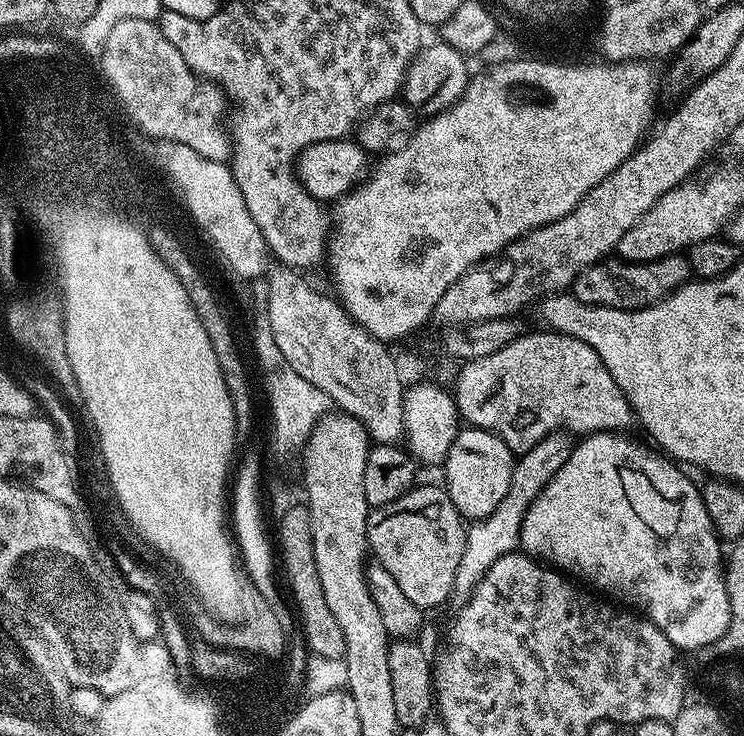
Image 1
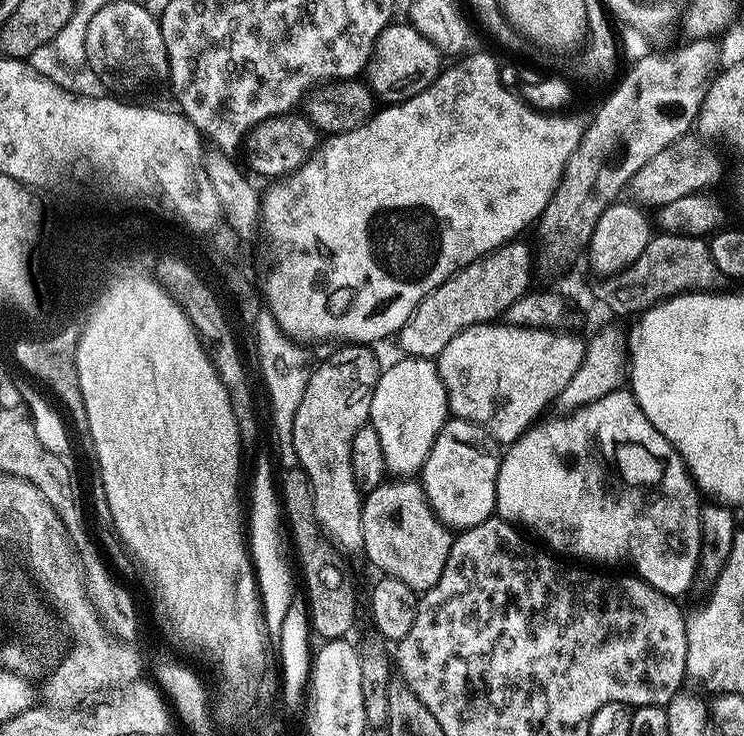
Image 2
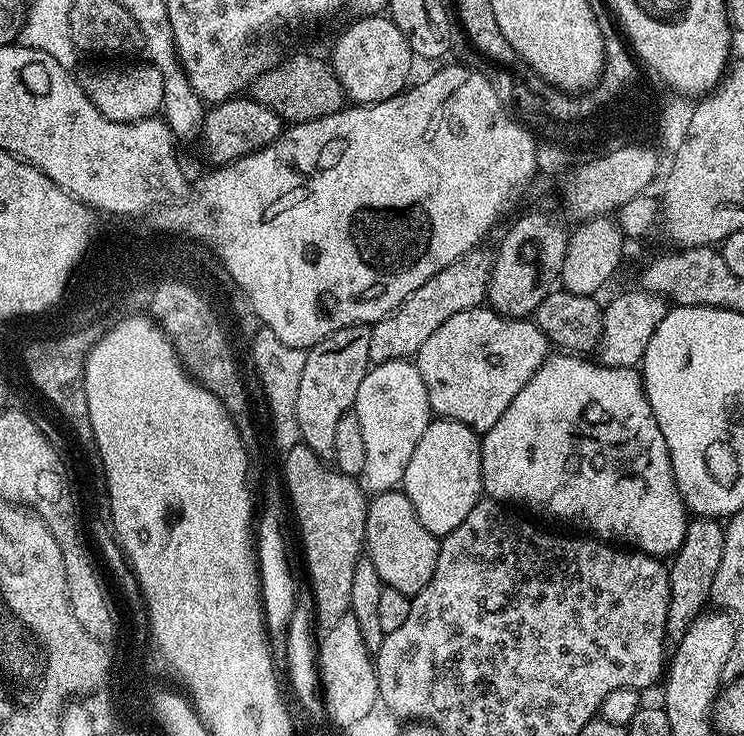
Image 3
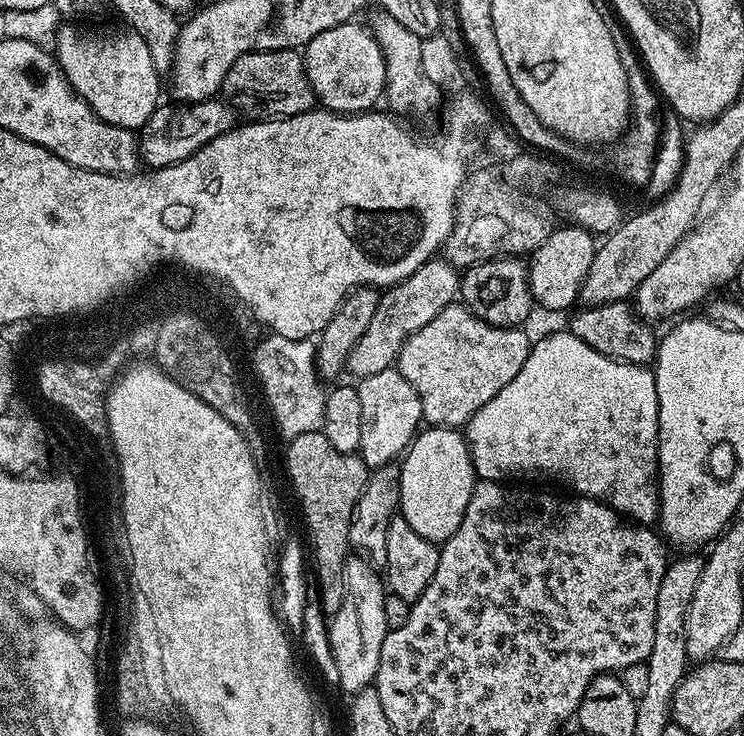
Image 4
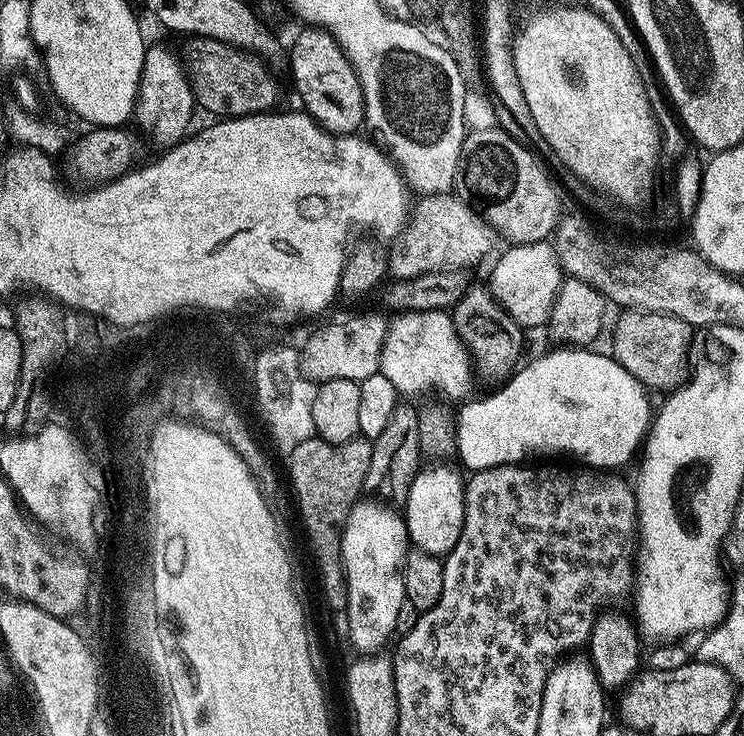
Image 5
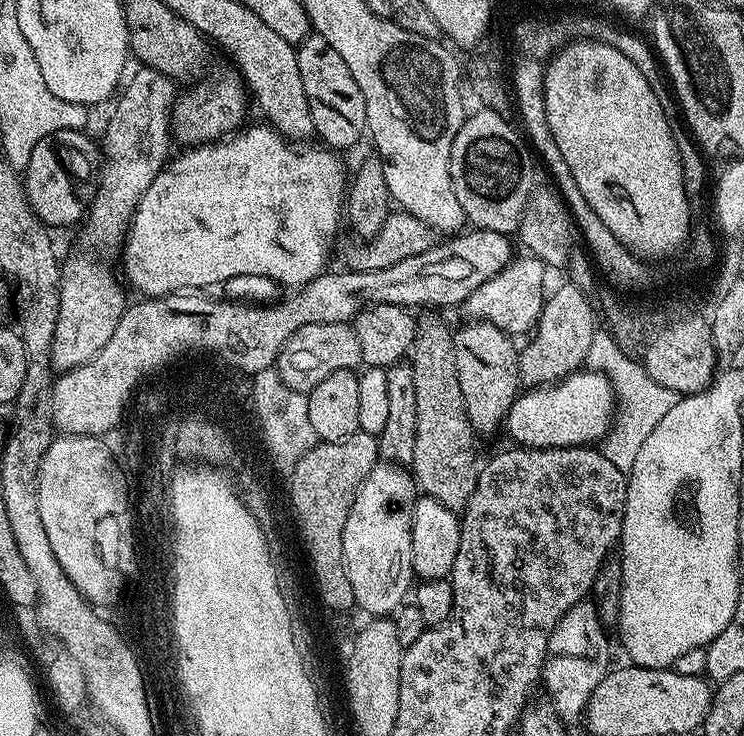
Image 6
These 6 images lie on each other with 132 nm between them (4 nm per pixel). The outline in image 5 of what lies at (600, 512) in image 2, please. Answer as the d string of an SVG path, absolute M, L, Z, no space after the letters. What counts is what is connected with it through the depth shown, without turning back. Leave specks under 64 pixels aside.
M556 346L553 352L548 352L545 356L540 356L537 360L532 360L524 369L511 373L509 384L501 386L497 392L492 392L489 396L484 396L481 400L477 398L469 399L467 402L459 405L460 413L455 413L454 423L456 426L456 451L455 455L460 456L459 463L470 468L473 473L486 470L492 467L502 467L504 465L523 465L527 456L573 456L576 460L581 460L581 465L587 466L592 470L618 470L623 464L628 464L641 451L642 445L648 435L648 429L654 419L654 408L648 405L649 389L644 387L642 382L638 382L638 378L634 378L634 374L630 374L630 370L626 370L617 360L612 359L611 355L600 352L588 352L584 346Z

